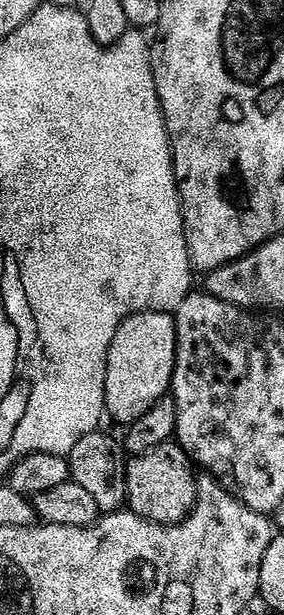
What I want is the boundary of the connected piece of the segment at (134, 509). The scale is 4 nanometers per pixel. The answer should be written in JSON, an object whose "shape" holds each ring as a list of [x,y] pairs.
{"shape":[[[168,440],[147,453],[137,454],[131,461],[134,462],[124,469],[129,512],[162,525],[185,521],[194,507],[198,487],[190,456],[181,445]]]}

